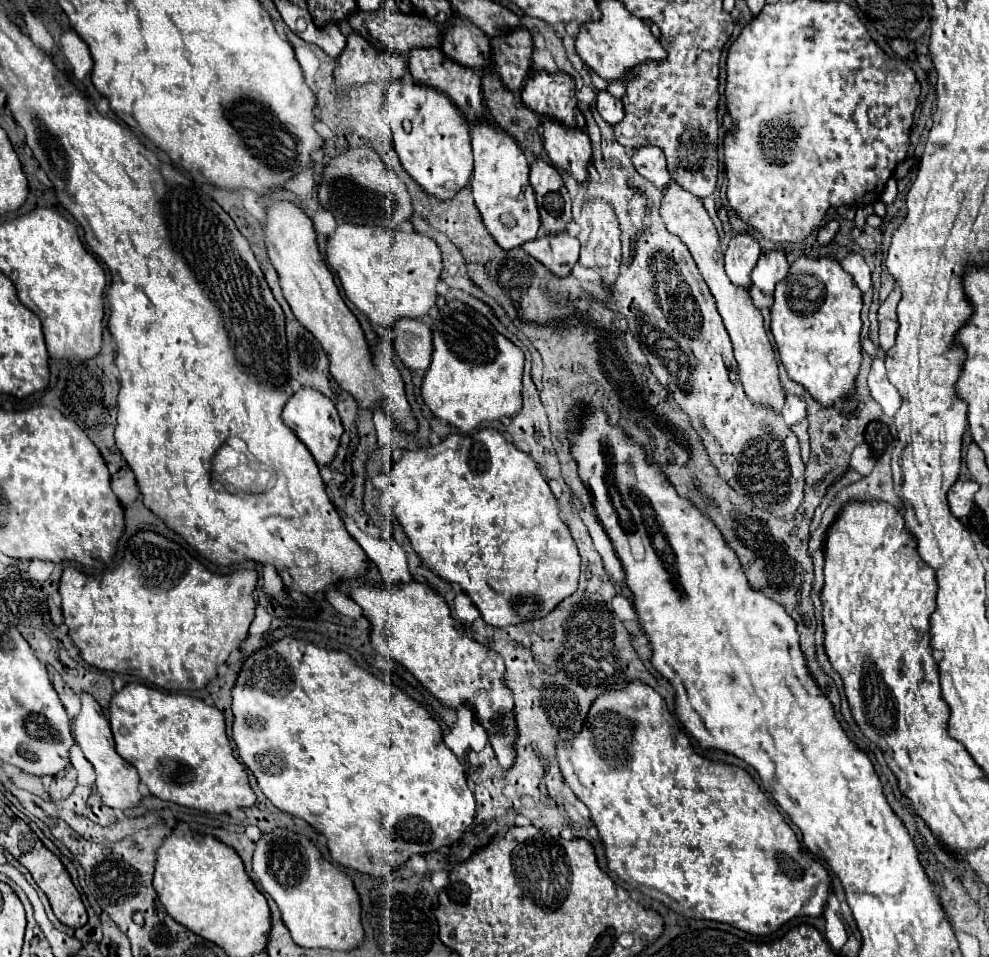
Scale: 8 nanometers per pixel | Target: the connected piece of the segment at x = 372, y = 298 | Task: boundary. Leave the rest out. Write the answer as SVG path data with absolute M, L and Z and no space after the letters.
M342 223L336 227L336 231L326 241L326 263L338 273L346 297L372 323L382 325L386 329L394 327L394 321L400 317L412 317L412 319L424 317L436 301L436 281L442 271L440 249L434 243L434 239L420 235L416 231Z

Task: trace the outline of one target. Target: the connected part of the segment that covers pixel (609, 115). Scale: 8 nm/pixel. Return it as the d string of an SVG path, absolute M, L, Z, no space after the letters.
M596 91L596 109L602 115L602 119L608 121L610 125L622 121L622 117L624 117L622 99L612 97L608 91Z

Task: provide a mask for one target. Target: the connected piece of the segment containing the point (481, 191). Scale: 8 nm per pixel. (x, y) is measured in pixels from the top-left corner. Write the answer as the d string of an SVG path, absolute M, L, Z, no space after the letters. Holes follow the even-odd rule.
M482 121L472 129L472 151L474 151L474 173L472 173L472 193L482 221L494 241L508 249L522 247L526 241L534 241L540 229L540 217L536 209L536 197L528 183L530 165L522 155L518 143L510 139L504 131L496 131L494 123ZM502 215L512 215L514 223L506 225Z

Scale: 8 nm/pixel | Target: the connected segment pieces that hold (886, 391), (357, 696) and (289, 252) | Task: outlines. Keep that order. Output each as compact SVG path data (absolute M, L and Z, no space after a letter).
M874 359L872 369L868 375L868 387L872 393L872 399L882 407L886 415L894 415L900 407L900 395L896 387L888 381L886 371L884 371L884 359Z
M284 637L282 641L276 641L272 645L266 645L258 651L254 651L242 665L236 683L232 687L232 713L234 713L234 725L232 725L232 737L238 747L240 759L244 765L252 771L252 775L258 781L258 787L262 793L272 801L274 807L304 819L312 827L316 827L320 833L328 839L328 849L332 859L342 865L356 869L360 873L368 873L374 877L388 875L394 867L402 865L410 855L426 855L430 851L436 851L444 845L452 845L460 839L460 835L466 831L466 827L472 825L474 819L474 795L468 791L466 785L466 773L460 763L460 759L444 745L442 741L442 729L438 721L426 711L424 705L414 701L410 695L406 695L402 689L396 689L376 675L360 669L354 659L344 651L328 651L322 647L316 647L310 641Z
M272 201L266 209L264 221L264 243L268 251L268 259L280 277L280 287L284 291L286 301L290 303L296 319L322 343L322 347L330 355L330 371L346 391L350 391L364 407L374 407L378 401L388 407L390 415L404 431L416 431L416 421L412 417L410 405L404 395L404 383L400 371L394 373L392 379L384 379L372 363L372 355L368 351L368 343L360 329L358 319L348 309L340 291L334 283L332 273L322 261L316 247L314 225L308 215L290 201Z

